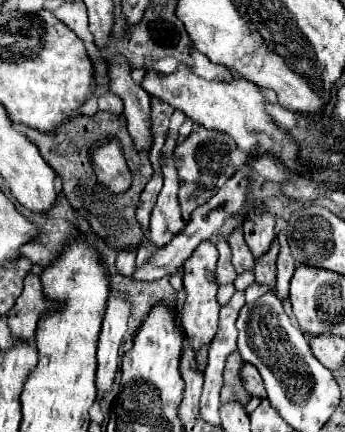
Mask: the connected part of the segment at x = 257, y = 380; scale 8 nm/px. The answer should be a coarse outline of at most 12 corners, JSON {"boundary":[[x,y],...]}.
{"boundary":[[255,366],[241,370],[243,386],[251,396],[267,398],[263,380]]}

